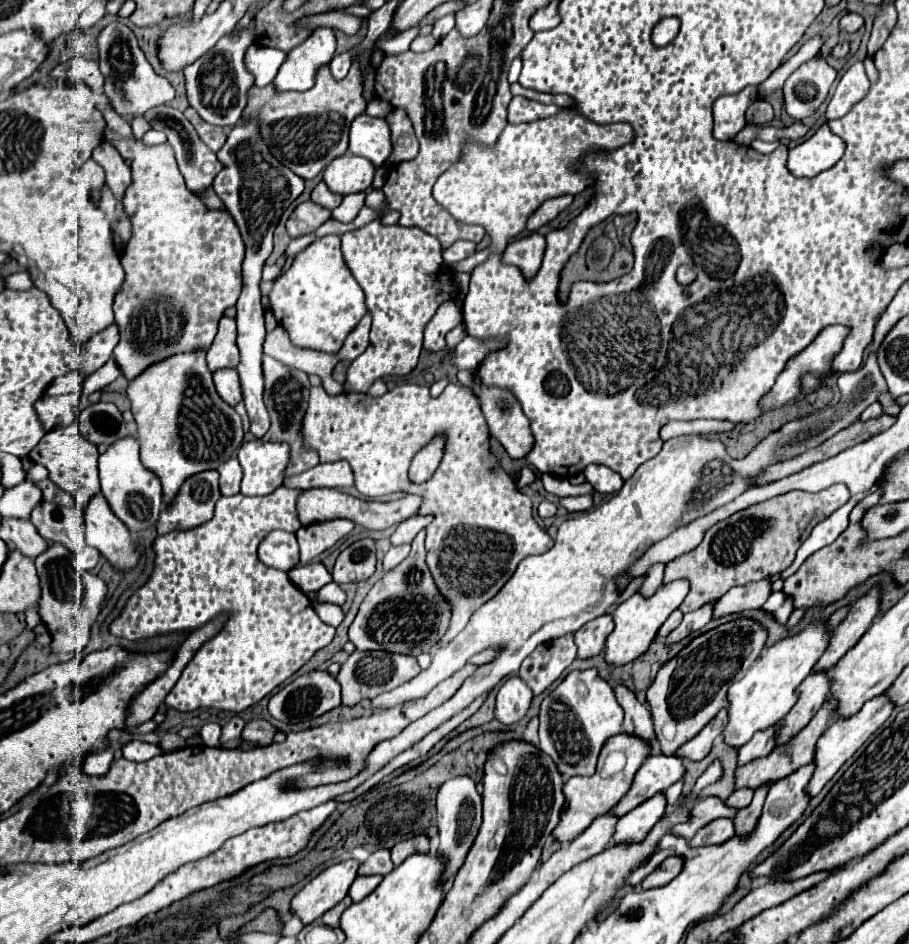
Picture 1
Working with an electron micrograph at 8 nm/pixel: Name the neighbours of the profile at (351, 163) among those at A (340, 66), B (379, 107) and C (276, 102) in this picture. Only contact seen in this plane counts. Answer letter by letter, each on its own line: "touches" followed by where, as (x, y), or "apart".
A: apart
B: apart
C: touches (332, 160)

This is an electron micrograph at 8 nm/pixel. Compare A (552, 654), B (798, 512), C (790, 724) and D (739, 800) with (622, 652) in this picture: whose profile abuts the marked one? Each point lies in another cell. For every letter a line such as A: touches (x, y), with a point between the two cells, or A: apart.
A: apart
B: touches (680, 603)
C: apart
D: apart

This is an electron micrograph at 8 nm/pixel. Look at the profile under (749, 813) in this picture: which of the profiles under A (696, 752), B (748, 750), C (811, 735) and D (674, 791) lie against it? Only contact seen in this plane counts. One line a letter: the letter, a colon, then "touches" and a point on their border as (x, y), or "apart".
A: apart
B: apart
C: touches (761, 786)
D: apart

